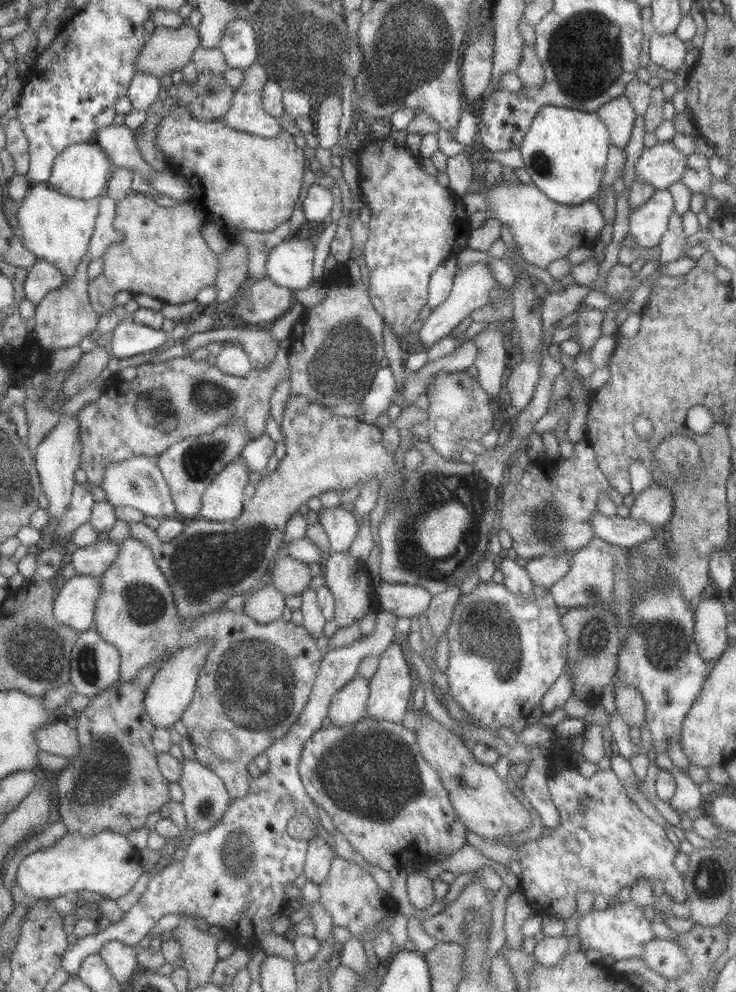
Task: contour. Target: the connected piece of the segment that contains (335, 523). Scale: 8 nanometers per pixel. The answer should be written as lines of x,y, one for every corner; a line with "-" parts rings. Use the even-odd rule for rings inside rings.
344,506
322,510
318,524
322,524
328,532
331,553
350,550
362,530
357,515
353,510
346,510

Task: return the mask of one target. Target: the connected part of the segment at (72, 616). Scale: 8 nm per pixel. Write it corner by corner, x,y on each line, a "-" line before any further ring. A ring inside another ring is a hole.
76,575
60,583
55,613
62,626
86,632
96,625
98,602
105,593
104,578

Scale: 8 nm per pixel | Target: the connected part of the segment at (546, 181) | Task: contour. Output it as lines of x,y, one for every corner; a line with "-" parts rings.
542,106
519,149
532,183
550,200
576,206
590,201
601,190
610,147
606,124
595,113

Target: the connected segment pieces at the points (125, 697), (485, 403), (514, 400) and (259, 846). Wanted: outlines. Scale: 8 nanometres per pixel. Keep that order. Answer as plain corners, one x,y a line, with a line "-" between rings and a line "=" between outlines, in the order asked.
168,660
158,661
156,665
150,665
144,672
138,673
135,682
120,681
93,697
91,705
74,721
83,744
82,754
71,759
71,766
54,776
57,818
64,821
73,833
93,837
110,830
129,836
131,832
144,826
154,812
161,811
173,802
170,779
162,772
160,752
154,746
154,733
159,728
148,714
146,706
148,691
166,661
=
467,371
453,373
440,373
425,392
429,397
429,420
426,424
428,427
429,441
433,444
434,449
447,460
461,461
462,452
466,449
458,450
462,440
478,440
494,426
494,412
492,412
492,400
490,395
478,386
478,377
472,376
=
524,359
510,372
510,376
506,380
506,390
510,394
512,411
518,412
527,408
539,378
536,361
=
380,611
377,615
377,626
374,633
362,637
352,646
332,649
326,654
308,708
301,714
297,724
290,729
290,733
274,742
273,746
267,750
271,758
270,770
259,777
253,777
252,794
246,798
234,799
224,820
218,826
215,826
211,832
205,832
204,835
196,833
189,845
189,850
185,854
180,854
175,860
170,861
166,868
150,880
143,897
125,913
124,918
119,923
111,924
105,930
97,931
88,937
81,936
78,943
71,946
71,950
68,950
68,954
64,958
63,968
70,975
78,976
87,958
101,953
103,947
110,942
120,941
137,948
142,941
147,940
158,922
168,914
190,913
196,916
200,915
212,924
213,929
219,934
231,938
239,946
242,946
240,945
242,940
246,939
245,948
262,947
265,938
274,934
273,918
275,914
283,913
290,902
286,895
286,888
290,885
295,886
296,880
302,874
305,874
309,848
312,842
317,840
316,838
300,840
290,834
290,822
292,822
292,818
299,814
307,814
312,818
321,820
319,806
309,795
304,778
301,775
300,765
303,763
306,746
312,741
316,732
322,730
322,726
324,726
324,722
330,714
334,697
349,682
359,676
360,664
372,655
381,657
394,644
399,632
396,630
398,620
400,620
398,615

